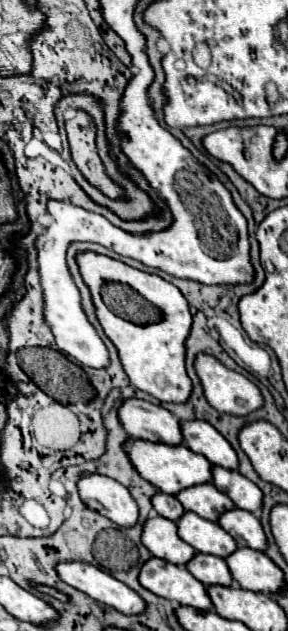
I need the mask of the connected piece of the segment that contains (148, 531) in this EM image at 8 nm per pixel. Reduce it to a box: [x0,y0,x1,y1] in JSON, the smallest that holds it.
[140,515,196,565]

